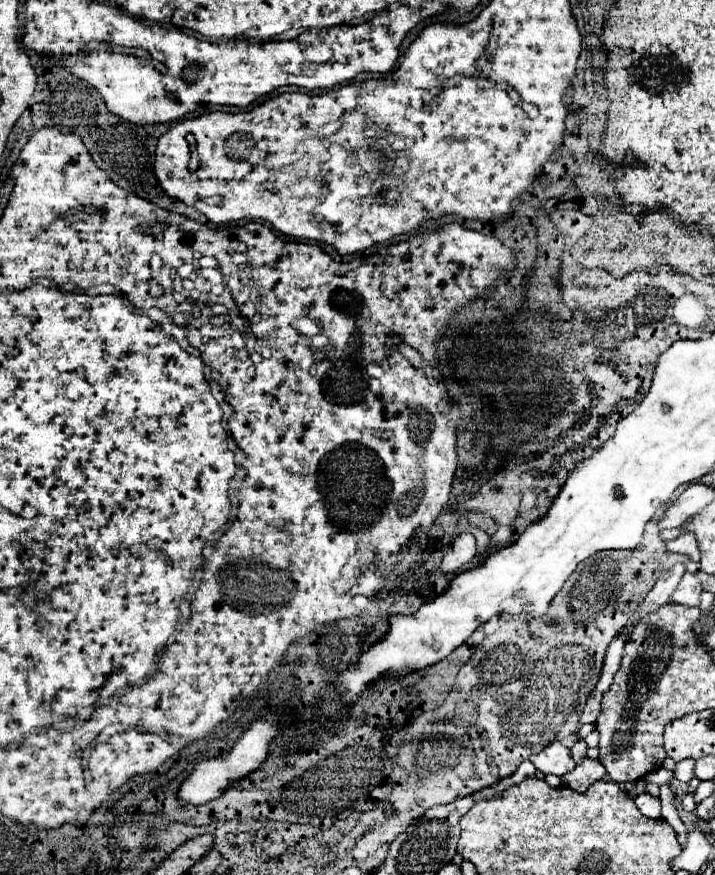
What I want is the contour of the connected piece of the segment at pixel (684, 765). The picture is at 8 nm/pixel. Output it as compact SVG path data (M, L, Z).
M687 758L687 760L677 762L677 768L675 768L673 774L675 774L677 780L681 780L681 782L689 782L689 780L693 778L693 774L695 774L695 760Z

